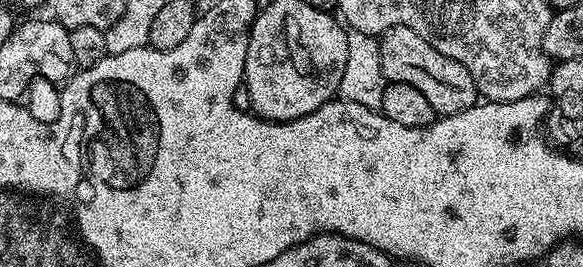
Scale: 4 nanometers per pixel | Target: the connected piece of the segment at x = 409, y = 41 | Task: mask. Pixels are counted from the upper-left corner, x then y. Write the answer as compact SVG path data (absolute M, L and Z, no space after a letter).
M396 25L382 32L378 39L380 49L380 65L384 69L384 77L392 83L412 85L412 89L420 89L439 116L455 115L479 102L476 81L472 81L472 73L460 65L460 61L452 61L452 57L444 57L420 33L413 29L404 29L404 25Z

